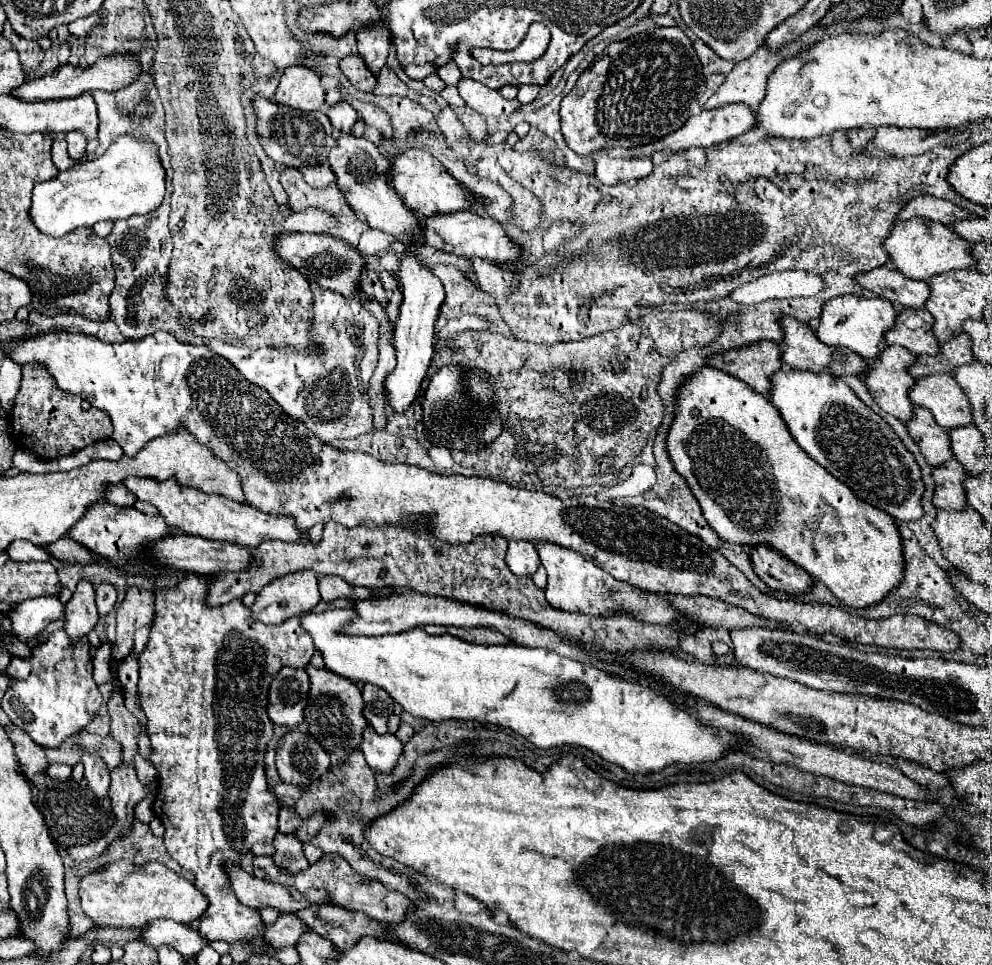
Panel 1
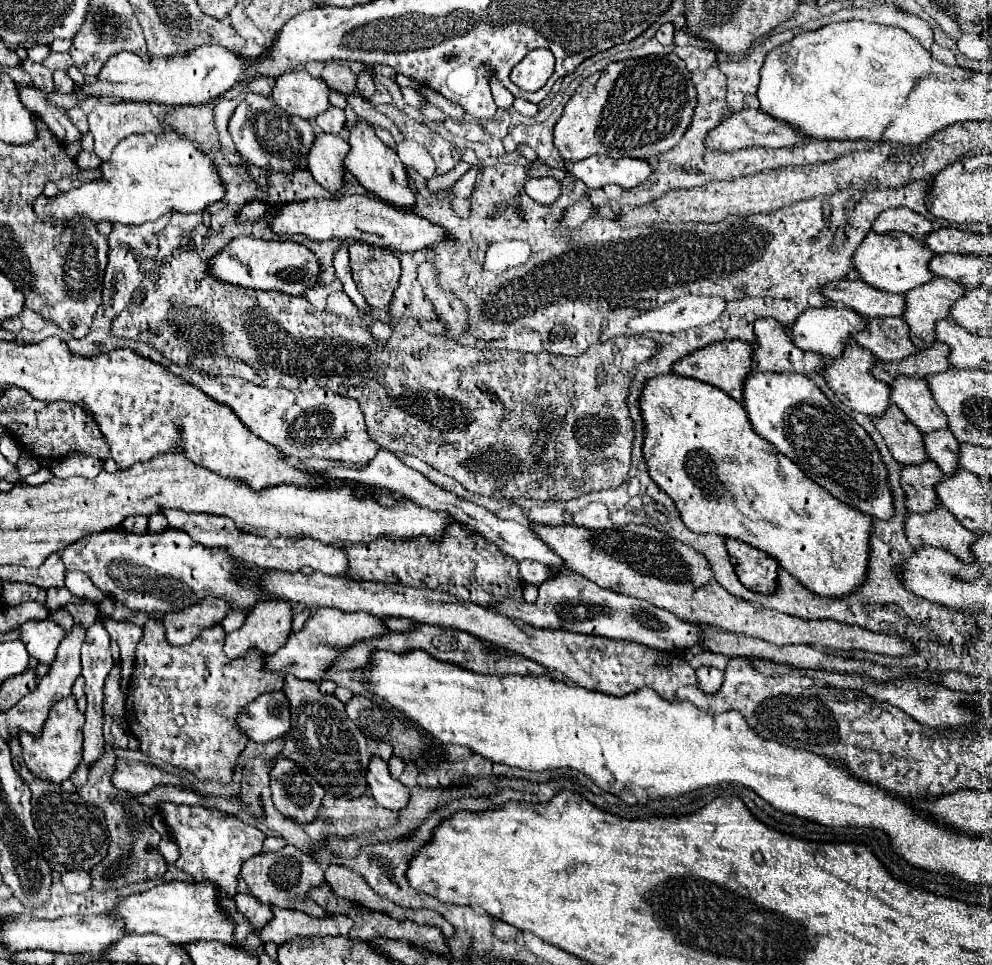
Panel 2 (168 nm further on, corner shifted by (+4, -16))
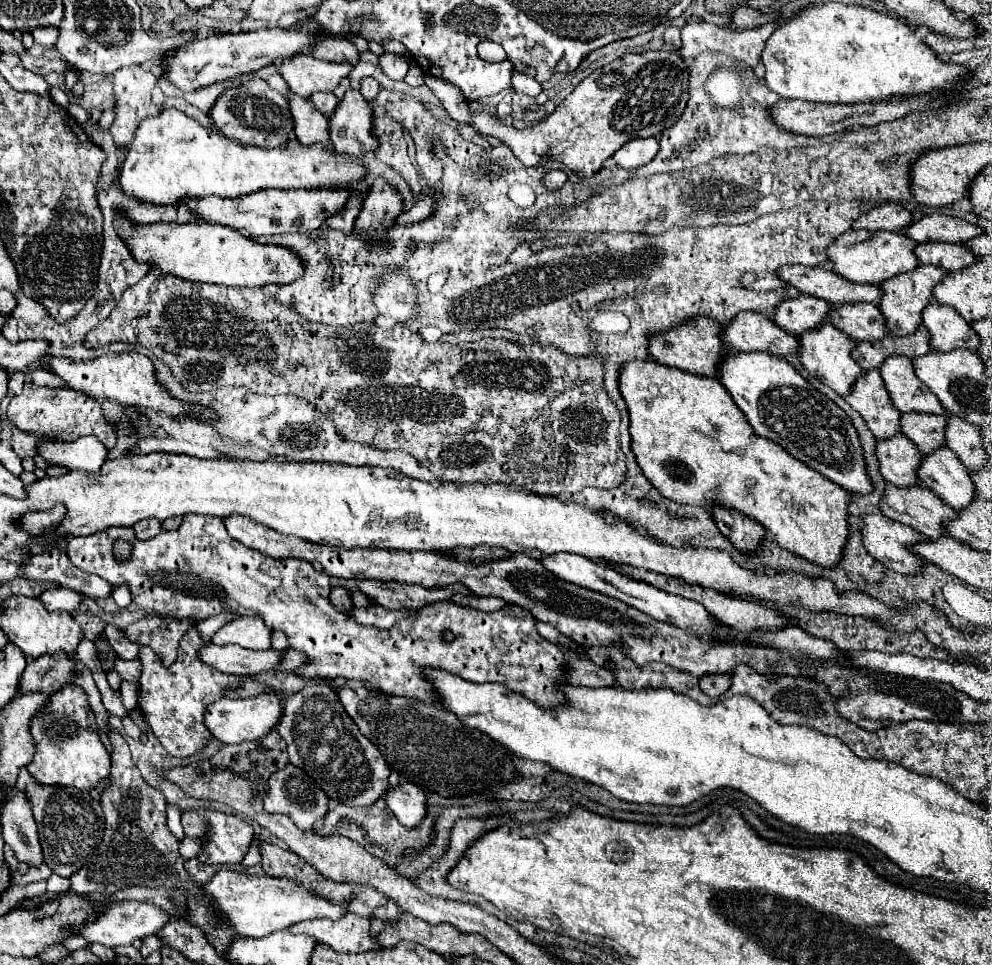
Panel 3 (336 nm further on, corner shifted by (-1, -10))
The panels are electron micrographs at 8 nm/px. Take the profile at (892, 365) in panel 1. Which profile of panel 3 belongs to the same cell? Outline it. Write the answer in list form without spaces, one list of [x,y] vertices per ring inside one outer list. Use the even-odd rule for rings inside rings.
[[[822,322],[816,330],[806,330],[804,334],[800,334],[798,342],[800,342],[798,360],[812,376],[816,376],[824,386],[832,388],[840,396],[850,392],[854,378],[858,378],[858,374],[862,374],[862,368],[850,358],[850,350],[854,348],[852,338],[848,338],[846,334],[842,334],[838,328],[830,326],[828,322]]]

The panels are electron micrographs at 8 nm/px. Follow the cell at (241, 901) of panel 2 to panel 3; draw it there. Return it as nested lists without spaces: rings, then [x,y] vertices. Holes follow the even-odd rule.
[[[222,868],[210,882],[204,884],[206,894],[214,898],[214,904],[226,918],[230,918],[228,926],[234,926],[234,930],[244,938],[260,938],[268,936],[276,930],[290,928],[292,924],[298,924],[302,920],[312,918],[330,918],[338,920],[346,914],[346,904],[332,904],[326,896],[310,892],[308,888],[300,886],[298,882],[290,878],[276,878],[276,876],[256,876],[246,872],[232,871]]]

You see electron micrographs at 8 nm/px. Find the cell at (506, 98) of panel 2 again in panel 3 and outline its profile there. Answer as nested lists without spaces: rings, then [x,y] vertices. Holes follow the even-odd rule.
[[[490,40],[478,44],[478,54],[488,62],[504,62],[506,60],[506,52],[502,50],[502,46],[496,42],[490,42]]]

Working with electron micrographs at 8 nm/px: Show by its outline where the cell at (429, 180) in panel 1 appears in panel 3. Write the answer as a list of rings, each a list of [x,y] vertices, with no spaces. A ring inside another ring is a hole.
[[[350,88],[330,116],[330,142],[336,152],[348,154],[350,158],[362,158],[366,152],[376,152],[378,142],[372,136],[372,106],[362,98],[358,90]]]

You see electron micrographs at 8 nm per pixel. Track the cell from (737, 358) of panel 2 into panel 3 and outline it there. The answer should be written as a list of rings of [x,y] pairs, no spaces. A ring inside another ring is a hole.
[[[694,316],[662,334],[648,336],[648,352],[652,360],[664,366],[672,366],[672,368],[700,374],[700,376],[716,376],[714,366],[718,366],[718,358],[726,354],[722,340],[718,338],[718,332],[722,332],[722,326],[718,322],[714,322],[708,316]]]

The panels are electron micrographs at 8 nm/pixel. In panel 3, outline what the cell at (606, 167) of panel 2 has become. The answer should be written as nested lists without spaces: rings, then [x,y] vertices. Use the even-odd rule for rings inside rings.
[[[636,138],[626,142],[612,158],[622,168],[636,168],[650,162],[658,154],[658,140],[656,138]]]

